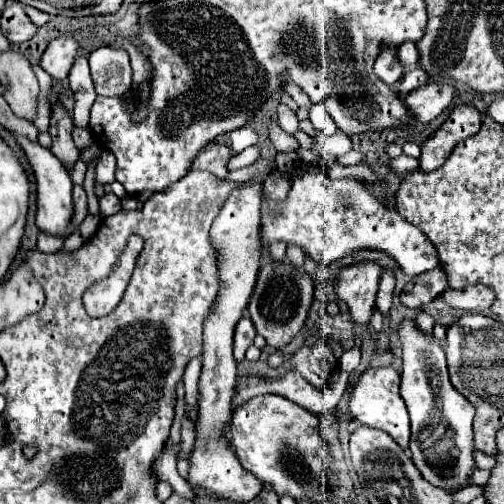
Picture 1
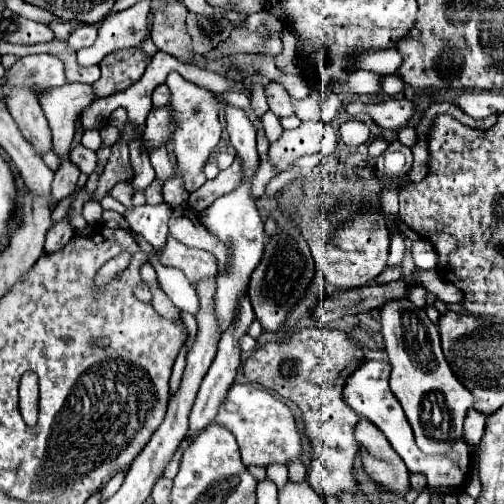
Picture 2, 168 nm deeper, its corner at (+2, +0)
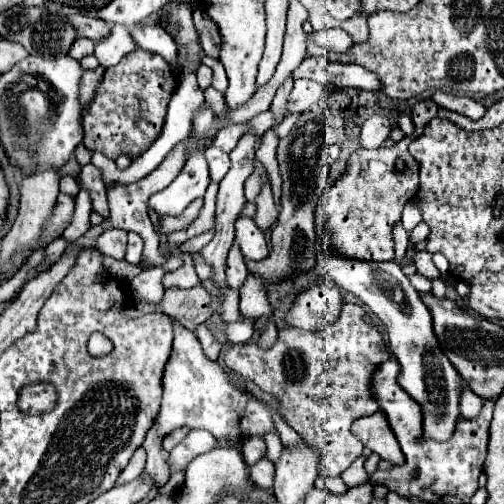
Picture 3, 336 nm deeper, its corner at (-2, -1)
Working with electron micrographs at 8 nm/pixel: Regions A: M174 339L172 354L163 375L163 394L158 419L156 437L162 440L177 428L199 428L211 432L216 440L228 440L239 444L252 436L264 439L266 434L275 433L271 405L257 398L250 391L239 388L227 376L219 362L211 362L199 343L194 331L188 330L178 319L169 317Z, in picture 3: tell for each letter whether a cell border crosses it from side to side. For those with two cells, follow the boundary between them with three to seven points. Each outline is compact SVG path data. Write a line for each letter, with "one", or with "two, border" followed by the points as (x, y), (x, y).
A: one

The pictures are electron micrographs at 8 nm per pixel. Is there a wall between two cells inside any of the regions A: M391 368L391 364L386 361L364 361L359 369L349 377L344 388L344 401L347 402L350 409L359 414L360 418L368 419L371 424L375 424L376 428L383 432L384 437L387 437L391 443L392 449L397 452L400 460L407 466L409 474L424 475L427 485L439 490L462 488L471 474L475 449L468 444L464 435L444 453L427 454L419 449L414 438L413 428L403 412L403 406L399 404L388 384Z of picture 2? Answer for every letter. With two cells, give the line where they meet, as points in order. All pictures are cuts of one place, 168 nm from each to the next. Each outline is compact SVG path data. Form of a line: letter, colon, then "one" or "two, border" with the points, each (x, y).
A: one

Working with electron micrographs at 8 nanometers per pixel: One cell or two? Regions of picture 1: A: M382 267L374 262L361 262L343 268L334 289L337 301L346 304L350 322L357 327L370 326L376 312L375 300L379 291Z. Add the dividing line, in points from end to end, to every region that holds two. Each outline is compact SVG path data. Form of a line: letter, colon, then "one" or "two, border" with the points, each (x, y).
A: one

